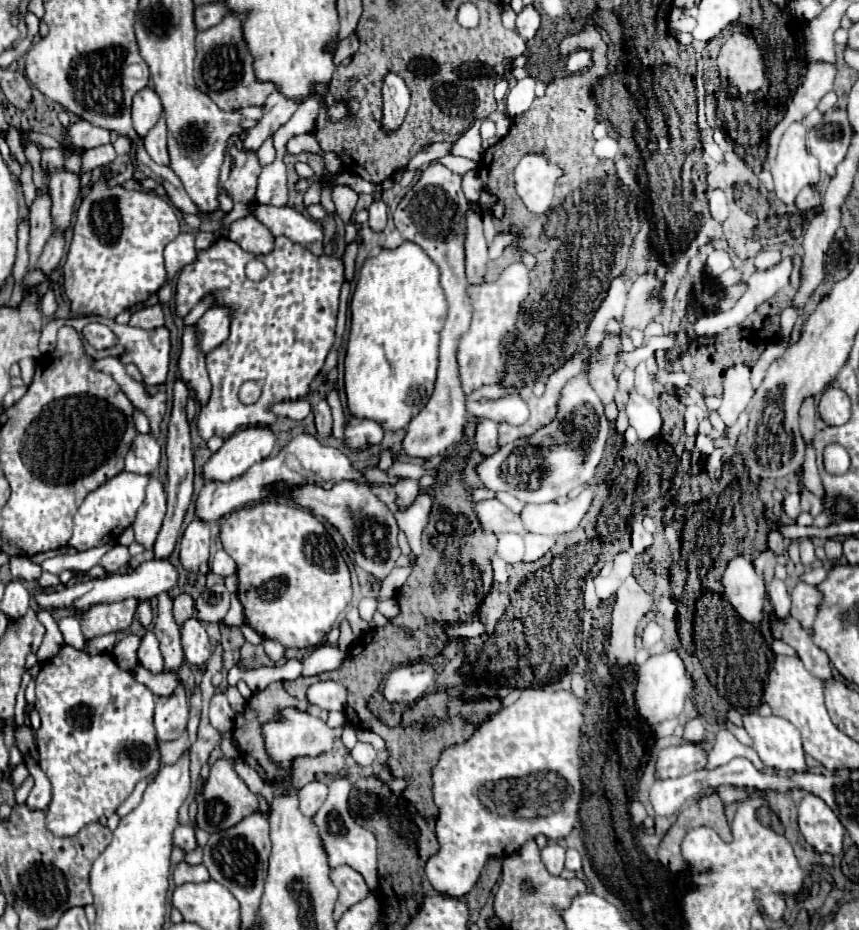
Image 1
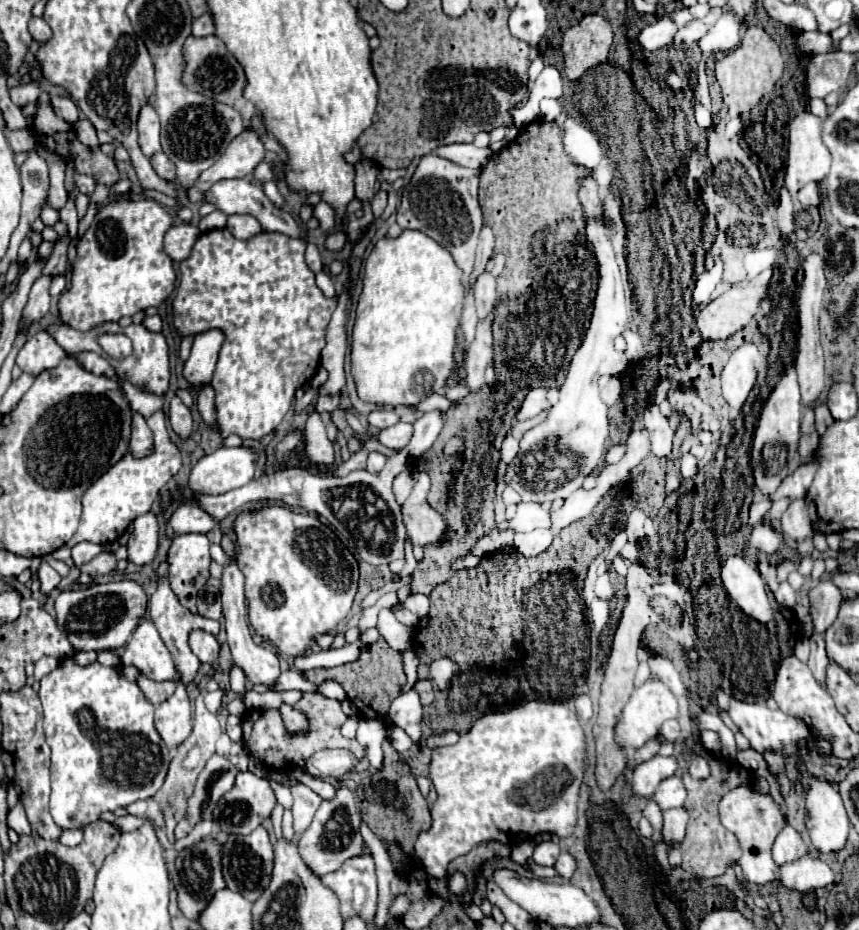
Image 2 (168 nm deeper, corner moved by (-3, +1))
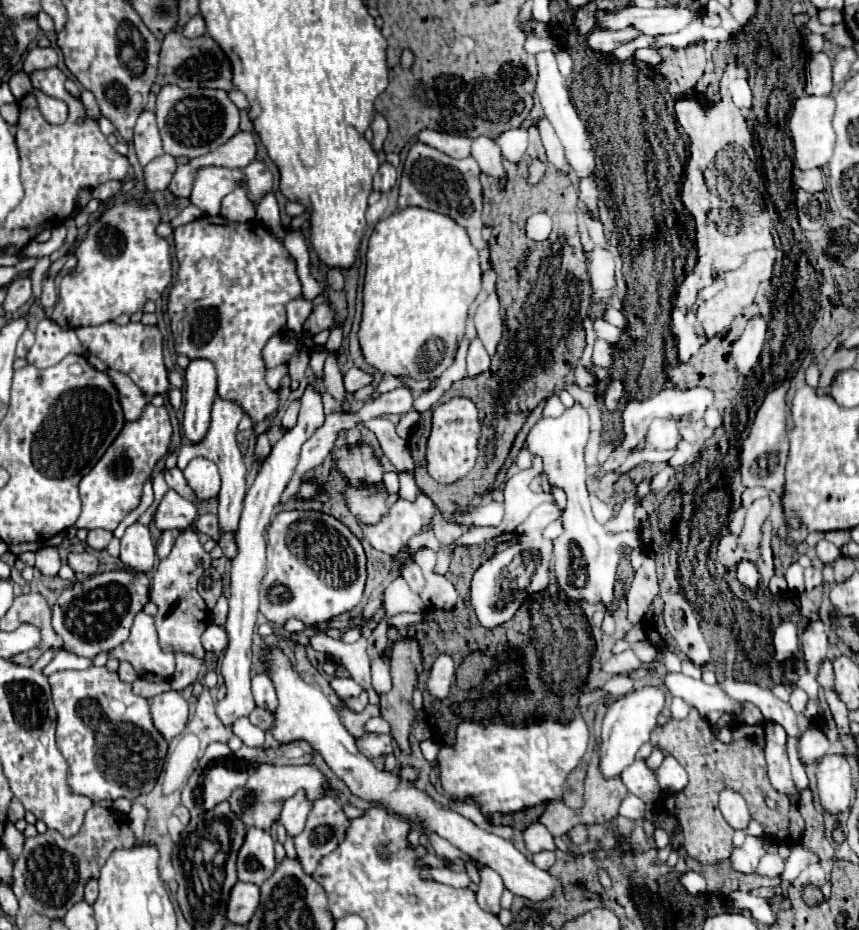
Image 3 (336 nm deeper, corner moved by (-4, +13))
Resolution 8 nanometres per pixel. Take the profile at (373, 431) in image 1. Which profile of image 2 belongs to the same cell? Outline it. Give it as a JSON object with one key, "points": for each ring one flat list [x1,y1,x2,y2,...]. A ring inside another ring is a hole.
{"points":[[375,409,369,413,369,425,375,429,387,429,399,421,399,415,395,409]]}

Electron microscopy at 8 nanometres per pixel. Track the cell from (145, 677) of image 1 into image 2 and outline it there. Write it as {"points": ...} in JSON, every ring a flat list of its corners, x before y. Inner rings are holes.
{"points":[[139,675,137,685,139,685,139,689,143,691,143,695,147,697,147,701,151,701,153,705,159,705,159,703,163,703,165,699,169,699,169,697,173,695,175,687,177,687,173,681,163,681,163,683,157,683,157,681,147,679,145,675]]}

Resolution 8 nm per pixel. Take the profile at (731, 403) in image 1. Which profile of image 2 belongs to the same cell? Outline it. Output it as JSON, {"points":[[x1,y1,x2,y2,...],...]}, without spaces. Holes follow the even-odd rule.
{"points":[[747,343,735,349,729,363,725,365,721,375,723,397,733,407,733,411,739,411,743,407,749,391,753,389,759,363,761,363,761,353,757,345]]}

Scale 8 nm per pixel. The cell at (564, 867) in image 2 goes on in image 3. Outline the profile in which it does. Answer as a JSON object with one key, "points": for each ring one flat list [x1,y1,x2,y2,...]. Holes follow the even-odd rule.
{"points":[[540,851,534,855,534,865,540,869,550,869,556,863,556,853,552,851]]}

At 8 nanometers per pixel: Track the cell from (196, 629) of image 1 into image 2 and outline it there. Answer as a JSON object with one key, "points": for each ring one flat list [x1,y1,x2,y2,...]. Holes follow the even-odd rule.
{"points":[[195,629,189,633,189,647,199,657,201,663,215,663,221,649,217,639,211,633,201,629]]}

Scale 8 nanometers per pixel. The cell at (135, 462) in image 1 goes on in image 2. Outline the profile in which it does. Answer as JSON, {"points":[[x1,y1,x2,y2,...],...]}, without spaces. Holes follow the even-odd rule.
{"points":[[133,411,131,419,131,453,135,457,145,457,153,451,153,435,141,413]]}

